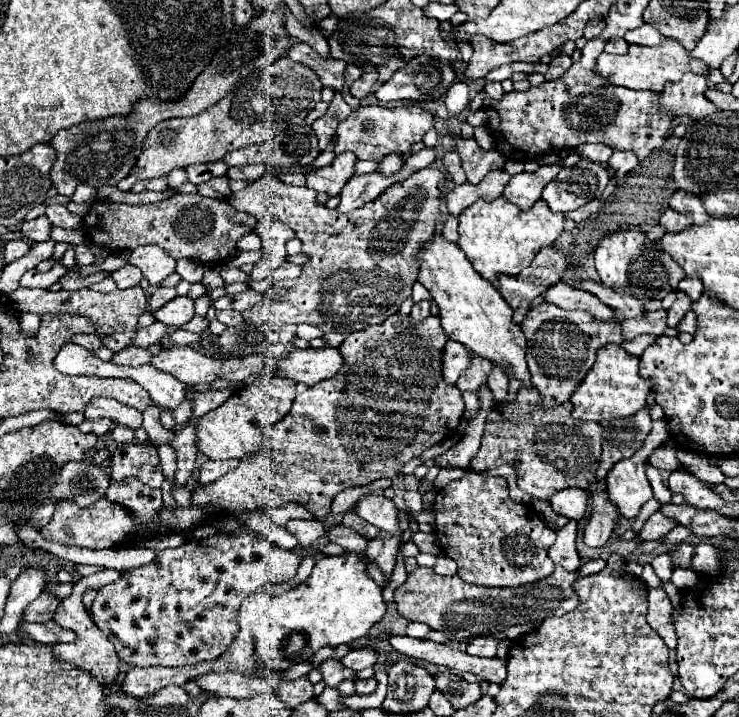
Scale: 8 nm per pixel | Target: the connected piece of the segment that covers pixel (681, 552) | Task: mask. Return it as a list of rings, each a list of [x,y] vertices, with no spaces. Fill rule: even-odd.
[[[680,543],[676,545],[674,551],[670,551],[672,557],[672,567],[684,567],[684,569],[692,569],[692,557],[694,557],[694,545],[688,543]]]

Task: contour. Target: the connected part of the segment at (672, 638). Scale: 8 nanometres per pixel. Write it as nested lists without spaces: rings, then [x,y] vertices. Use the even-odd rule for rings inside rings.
[[[660,587],[650,589],[648,591],[648,625],[662,637],[662,641],[666,643],[668,649],[676,647],[676,633],[672,631],[672,619],[670,619],[670,599],[664,591],[660,591]]]

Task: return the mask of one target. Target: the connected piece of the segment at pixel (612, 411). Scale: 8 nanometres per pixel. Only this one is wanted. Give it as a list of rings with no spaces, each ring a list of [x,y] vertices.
[[[604,345],[596,353],[596,363],[572,393],[570,401],[574,403],[572,417],[582,421],[610,421],[634,415],[646,405],[650,385],[638,375],[638,357],[632,357],[624,351],[622,345]]]

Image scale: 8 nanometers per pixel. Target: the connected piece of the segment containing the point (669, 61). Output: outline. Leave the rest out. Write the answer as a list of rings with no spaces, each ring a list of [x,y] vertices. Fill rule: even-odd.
[[[666,39],[658,47],[640,47],[640,45],[630,45],[626,55],[608,55],[602,53],[598,57],[598,73],[608,79],[614,85],[622,85],[628,89],[636,91],[662,91],[666,81],[680,81],[684,73],[696,73],[696,75],[708,75],[710,69],[700,61],[694,59],[680,43],[674,39]]]

